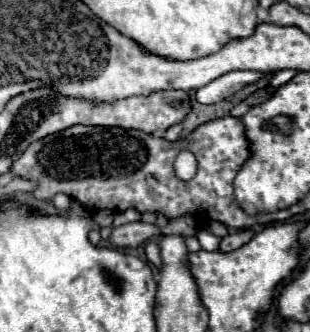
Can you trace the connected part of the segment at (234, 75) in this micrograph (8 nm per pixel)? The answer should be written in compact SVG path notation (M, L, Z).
M239 70L239 72L227 72L219 78L215 78L213 82L209 82L207 86L199 88L195 92L195 100L199 104L215 104L221 100L231 98L235 92L239 92L243 86L253 84L261 78L261 72L253 72L253 70Z

